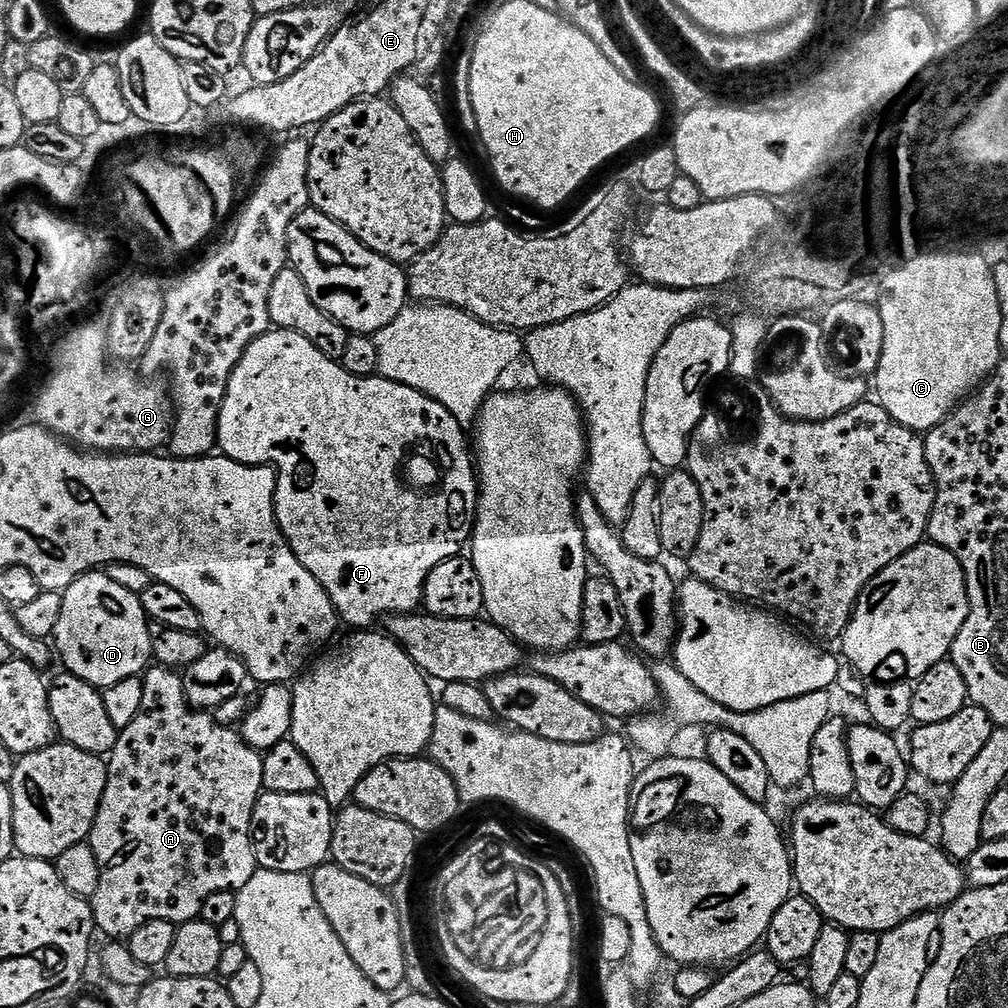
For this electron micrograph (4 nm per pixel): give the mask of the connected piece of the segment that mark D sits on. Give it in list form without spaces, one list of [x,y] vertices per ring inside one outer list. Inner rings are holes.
[[[107,571],[83,572],[62,594],[62,614],[58,614],[58,626],[54,633],[54,652],[73,676],[95,688],[105,689],[126,678],[140,676],[153,663],[150,621],[144,612],[140,598],[123,586],[118,586]]]

